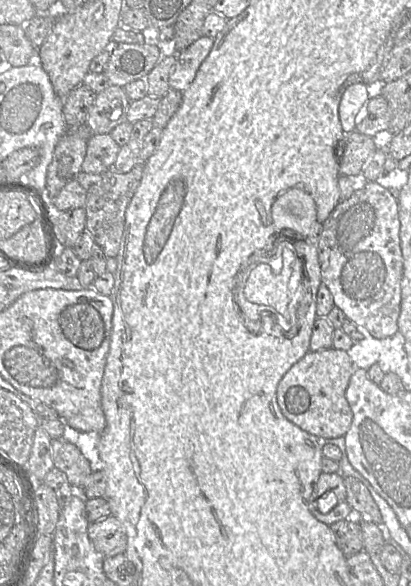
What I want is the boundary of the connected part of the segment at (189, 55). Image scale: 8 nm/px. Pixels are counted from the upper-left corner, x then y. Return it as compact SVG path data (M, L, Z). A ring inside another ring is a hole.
M201 36L197 41L182 50L175 58L175 65L169 76L171 89L184 91L194 80L196 73L210 53L214 38Z

